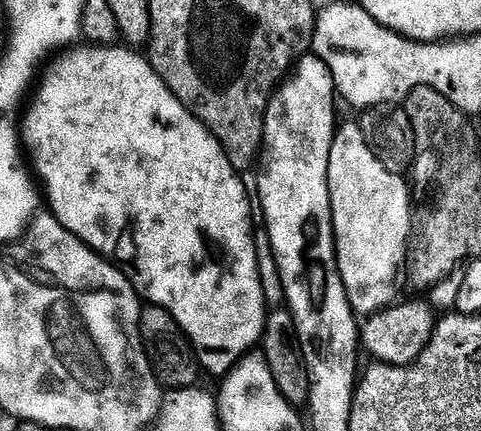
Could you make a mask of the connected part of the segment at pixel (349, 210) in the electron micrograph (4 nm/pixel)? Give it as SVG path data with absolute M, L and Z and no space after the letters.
M356 120L334 132L329 160L333 239L337 243L337 270L354 314L380 313L398 300L397 280L411 253L409 236L415 233L415 198L405 180L375 159Z

